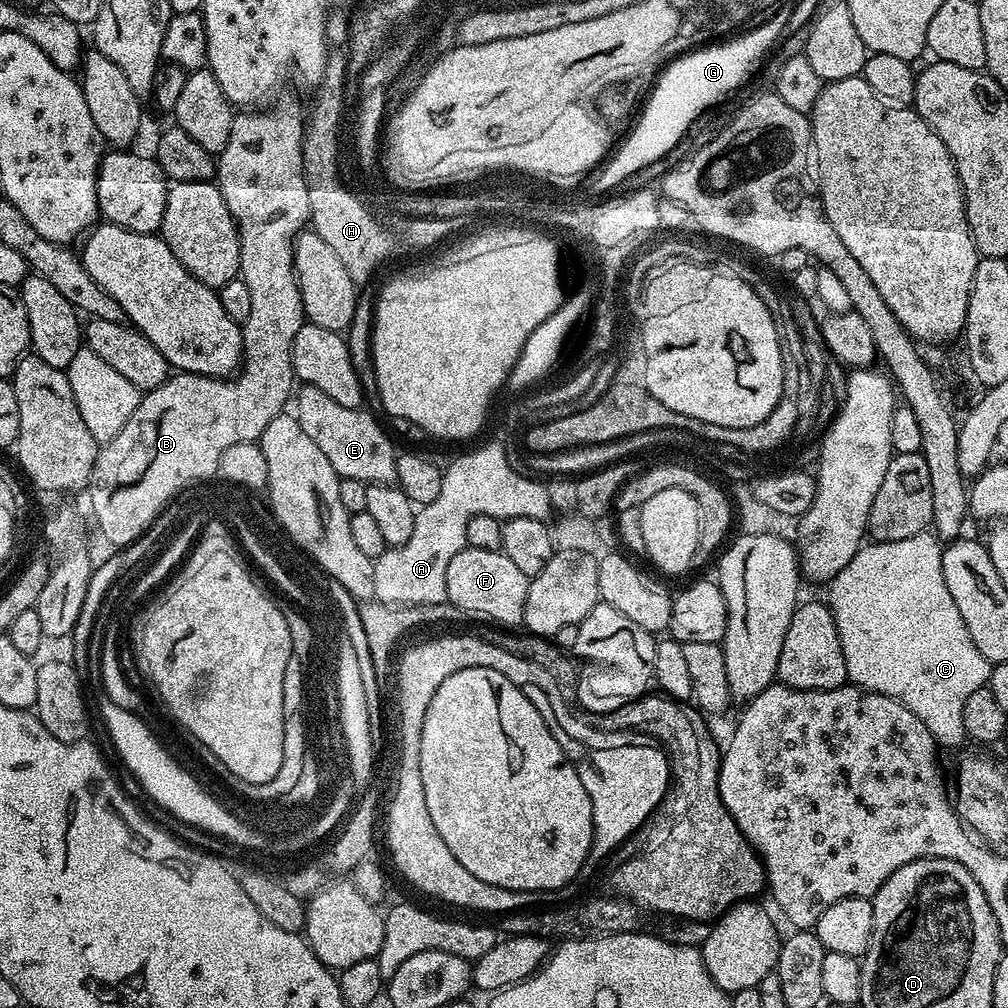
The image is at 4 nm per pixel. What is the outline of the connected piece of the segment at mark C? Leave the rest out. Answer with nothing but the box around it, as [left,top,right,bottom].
[826,531,992,748]

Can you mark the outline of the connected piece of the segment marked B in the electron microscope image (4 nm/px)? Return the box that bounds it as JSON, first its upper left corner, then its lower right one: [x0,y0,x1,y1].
[86,100,310,546]

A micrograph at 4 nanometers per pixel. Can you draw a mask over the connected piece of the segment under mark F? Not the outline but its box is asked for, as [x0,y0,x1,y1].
[446,548,529,626]

